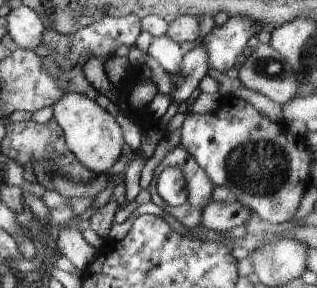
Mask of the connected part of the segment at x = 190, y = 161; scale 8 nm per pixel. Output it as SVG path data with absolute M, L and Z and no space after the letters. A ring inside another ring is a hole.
M179 145L170 151L154 170L154 179L147 187L151 201L163 211L174 215L184 227L201 226L204 219L204 209L212 202L212 191L215 185L207 175L205 169L190 155L188 149ZM176 166L184 175L184 184L187 185L187 200L179 206L166 204L157 192L156 176L160 175L167 167Z

